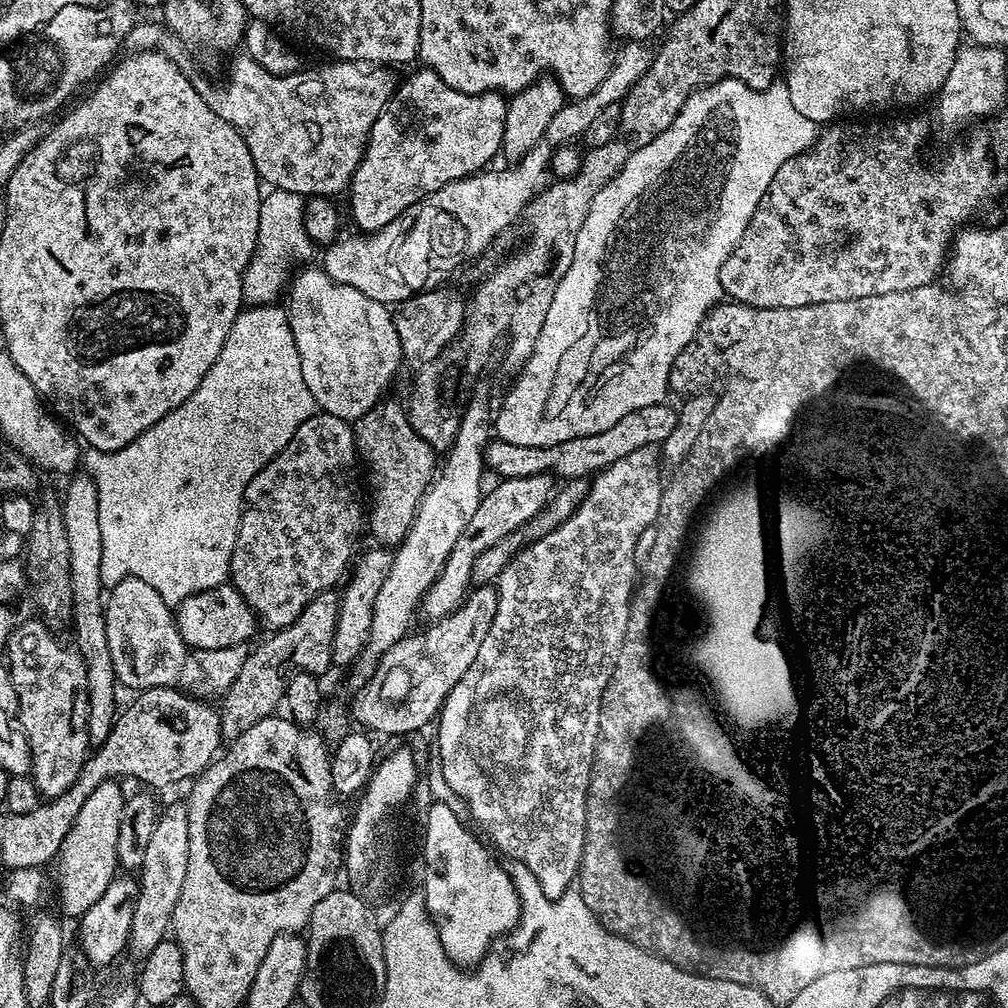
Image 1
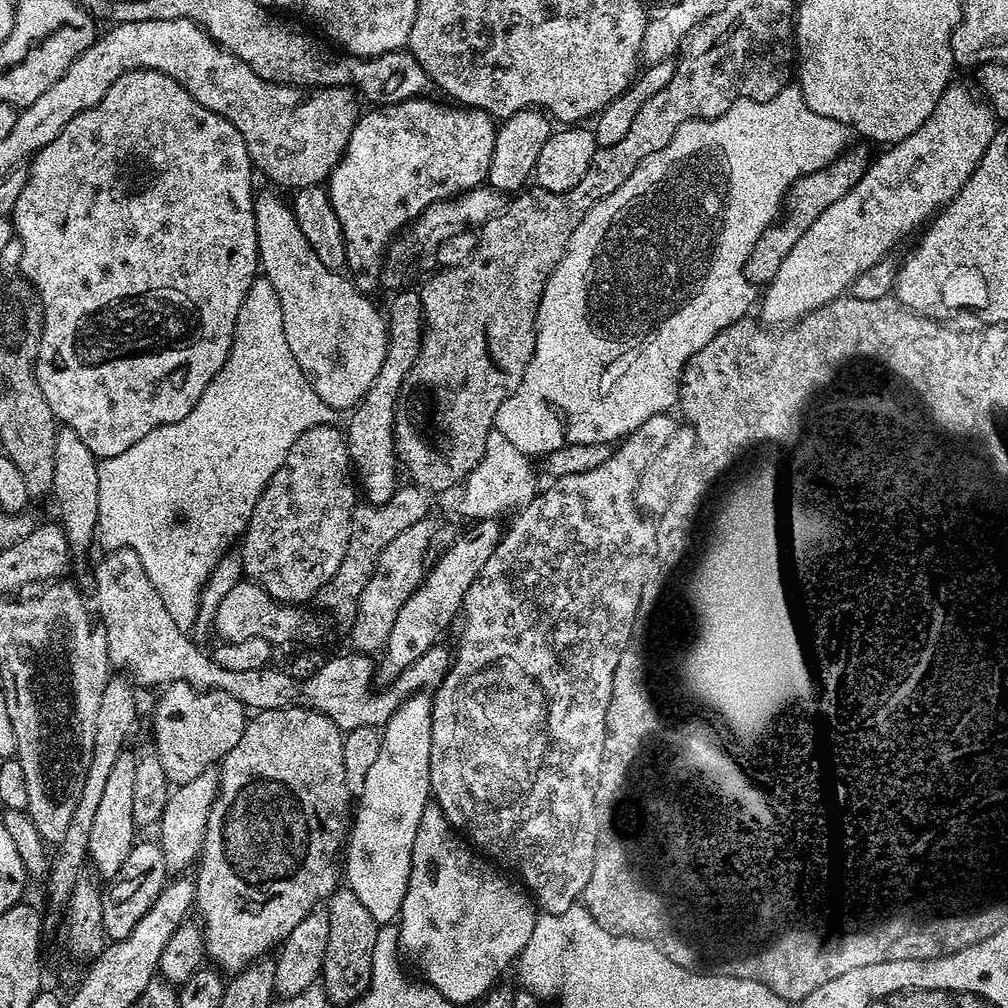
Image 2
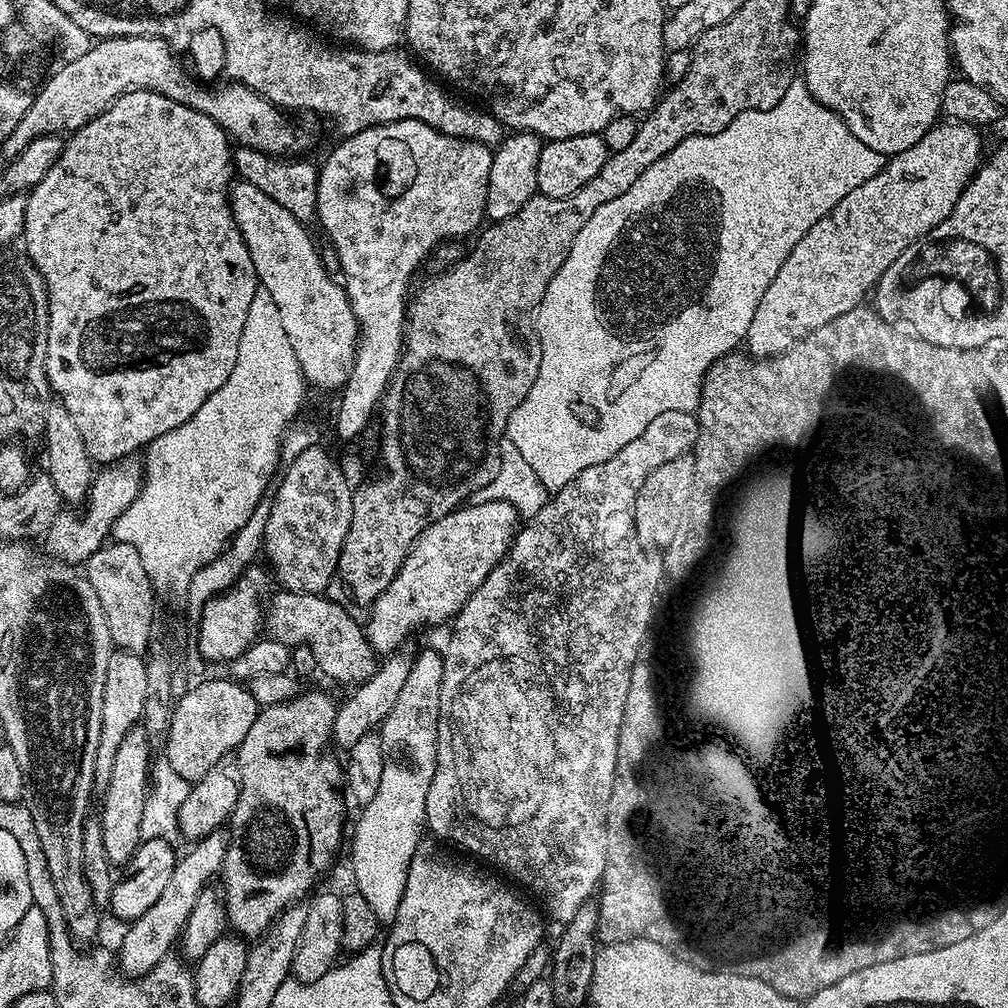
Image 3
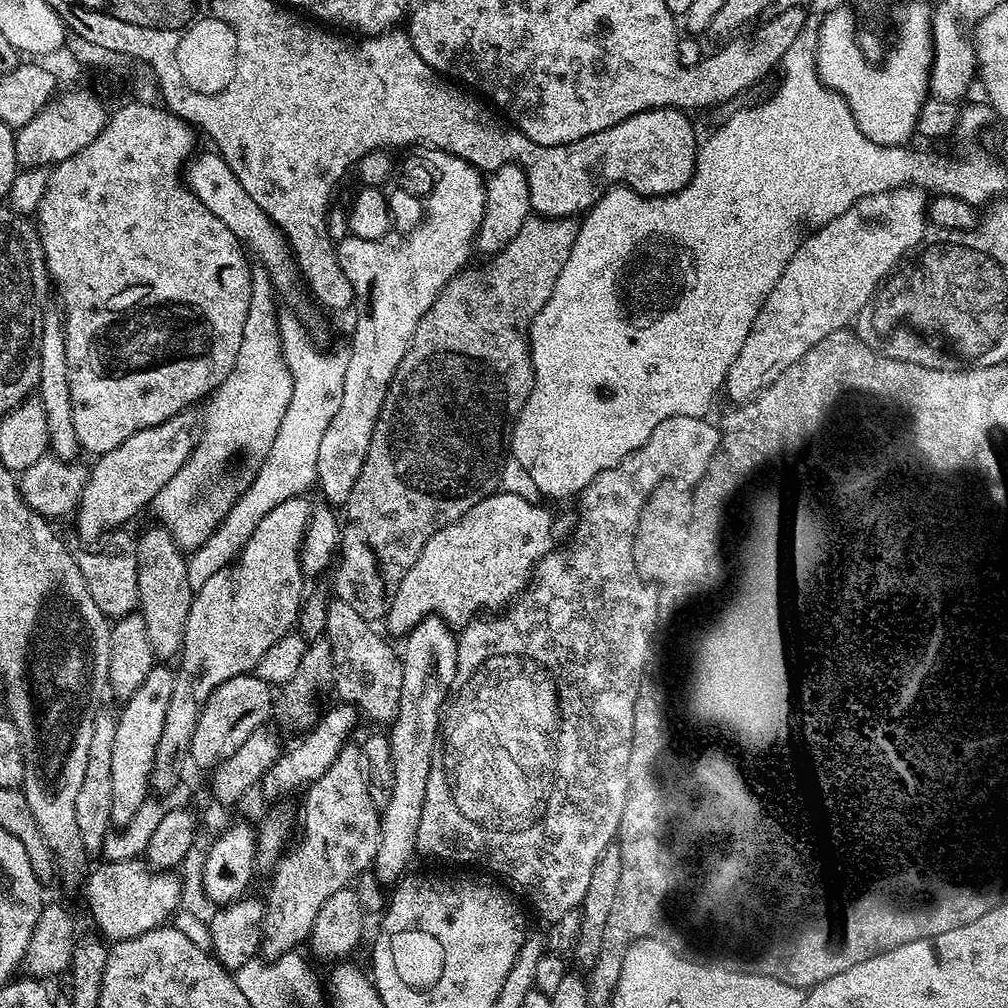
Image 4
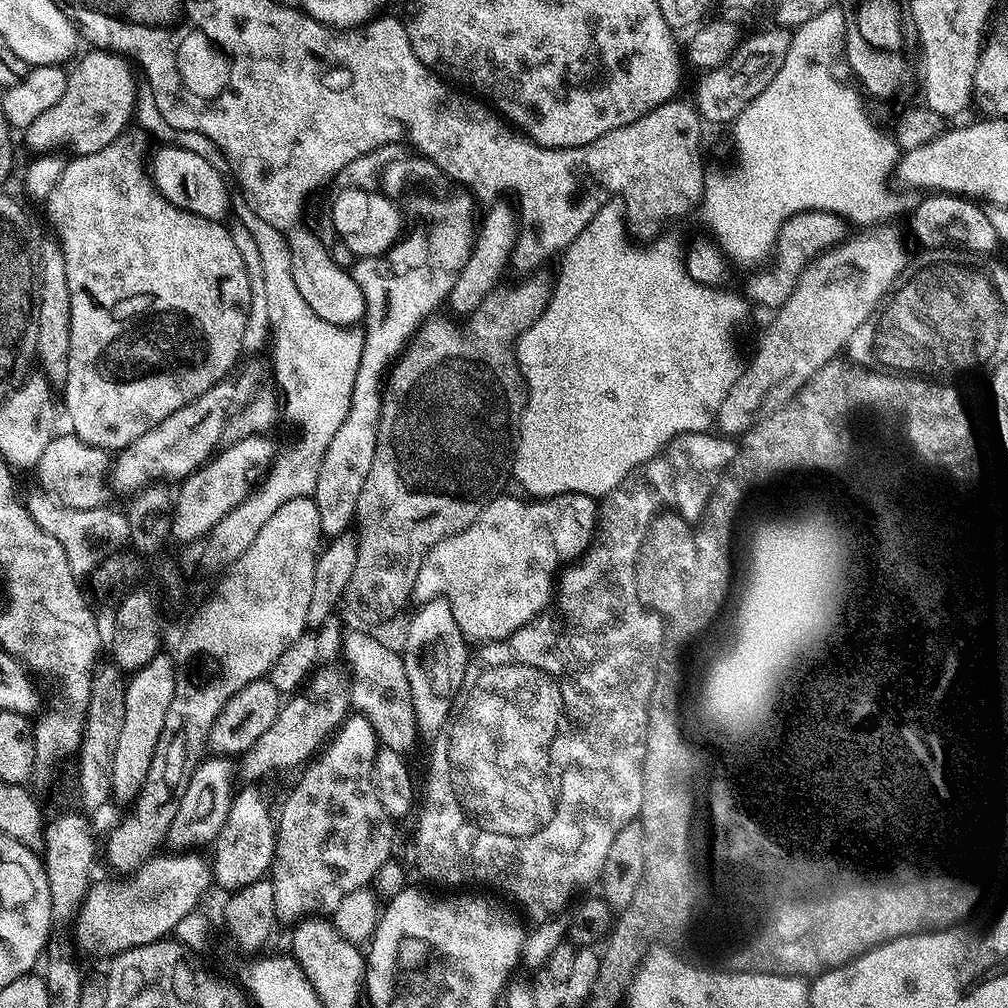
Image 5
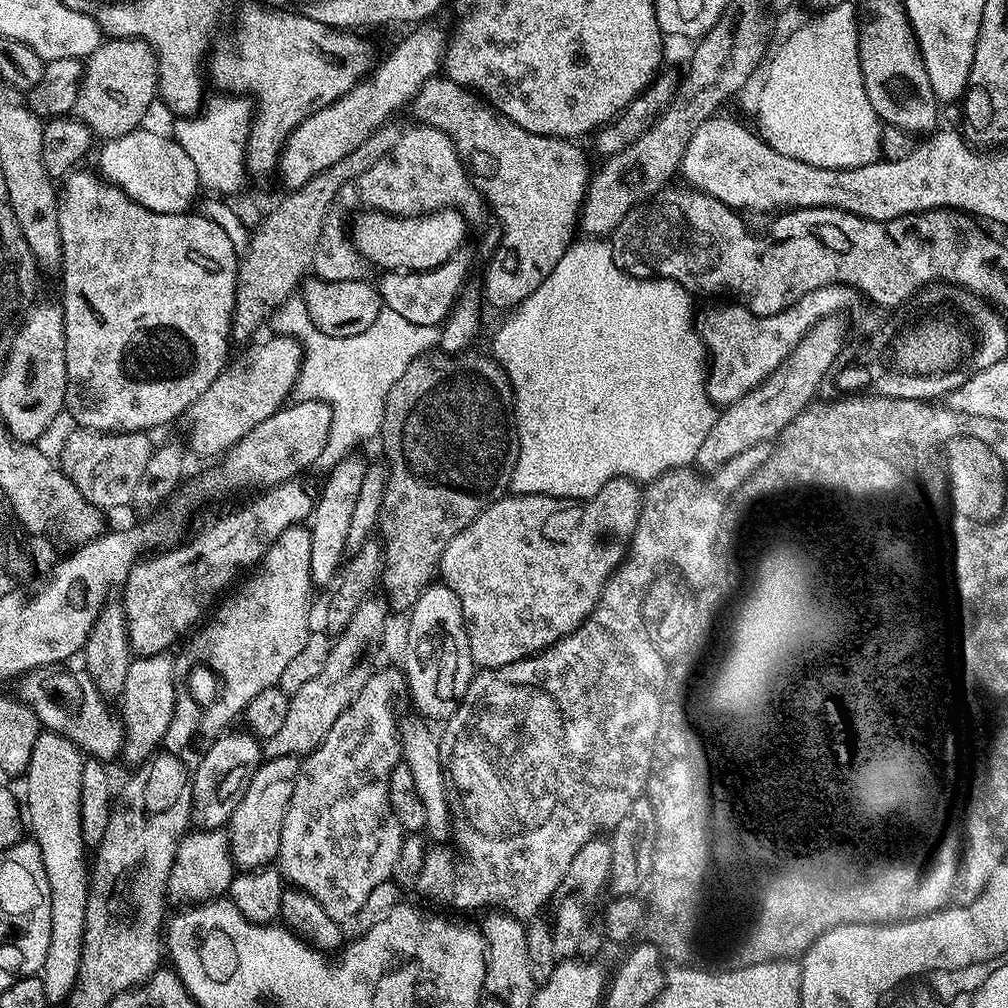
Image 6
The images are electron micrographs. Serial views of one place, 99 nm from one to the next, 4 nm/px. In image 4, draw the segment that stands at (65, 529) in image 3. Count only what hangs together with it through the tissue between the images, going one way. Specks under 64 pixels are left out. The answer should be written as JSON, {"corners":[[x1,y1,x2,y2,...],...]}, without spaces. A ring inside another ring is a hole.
{"corners":[[185,410,158,426,138,430,138,434,130,434,122,446,114,446,114,450,95,457,96,465,91,465,88,482,74,513,76,528,86,539,96,540,103,532,120,528,127,520,134,519,151,505,158,490,182,470,198,439,198,416,194,413]]}

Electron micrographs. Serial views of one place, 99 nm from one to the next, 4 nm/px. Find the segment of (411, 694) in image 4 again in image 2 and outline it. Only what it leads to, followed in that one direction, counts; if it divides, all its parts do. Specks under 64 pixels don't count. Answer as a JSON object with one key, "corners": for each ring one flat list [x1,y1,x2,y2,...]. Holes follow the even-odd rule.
{"corners":[[417,694,404,701,399,710,388,719,387,724,382,729,382,750,378,750,378,762,374,762,374,767,370,769,370,774,366,777,366,786,358,798,358,807,354,812,354,819,350,824,350,839,346,845,346,859,342,864,342,876,347,887,351,888,354,894,358,894,362,906,370,910,370,918,376,920,377,925,388,926,388,924,399,917,402,910,402,902,406,898,406,890,410,882,410,870,412,869,412,855,414,854,414,838,418,838,418,826,422,822,422,814,428,809,432,790,432,705,433,697,428,694]]}

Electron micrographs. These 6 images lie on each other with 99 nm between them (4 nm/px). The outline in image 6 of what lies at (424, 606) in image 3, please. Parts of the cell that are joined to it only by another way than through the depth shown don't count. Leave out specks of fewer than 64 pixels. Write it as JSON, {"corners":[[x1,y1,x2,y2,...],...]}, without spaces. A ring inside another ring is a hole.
{"corners":[[505,494,482,510,466,530,450,538,440,556,438,576,454,590,462,606,468,645,476,648,480,660,488,660,488,656,492,656,492,660,496,660,496,656,508,656,508,663,514,663,520,644,532,636,536,624,556,620,560,628,575,630,596,609,604,584,618,567,616,552,600,540,600,516,604,516,600,508,588,508,588,512,568,508,568,498]]}

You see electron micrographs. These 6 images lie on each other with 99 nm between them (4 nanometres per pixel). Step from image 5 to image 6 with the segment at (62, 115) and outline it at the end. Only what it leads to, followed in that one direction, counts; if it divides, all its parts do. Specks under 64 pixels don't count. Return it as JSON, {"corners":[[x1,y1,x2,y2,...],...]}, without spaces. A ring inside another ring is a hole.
{"corners":[[115,38,105,39,103,42,97,43,96,49,87,56,83,61,84,74,80,77,80,89,78,90,78,100,74,109,75,115,78,119,89,129,93,137,101,136,101,141,107,142,116,140,120,136,125,136,131,132,135,132,137,128,141,127,143,122,143,114,147,112,147,108,157,99,158,96,158,61,156,54,152,47,145,42,145,40,118,40]]}

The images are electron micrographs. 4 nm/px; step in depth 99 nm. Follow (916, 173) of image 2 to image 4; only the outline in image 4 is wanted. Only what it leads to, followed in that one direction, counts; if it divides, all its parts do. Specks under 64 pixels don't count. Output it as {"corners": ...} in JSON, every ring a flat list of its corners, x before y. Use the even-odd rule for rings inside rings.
{"corners":[[915,186,870,194,854,202,854,206,846,210,846,214,834,218,829,224,819,225,813,231,816,232,813,236,805,235,801,239,782,278,778,278,774,290,770,290,770,294,764,299,754,326,750,326,750,334,746,334,746,342,742,342,742,350,738,350,738,358,734,358,728,376,724,379,723,391,726,396,728,392,733,405,739,406,755,400,765,388,769,388,778,377,795,366,809,350,818,346,818,342,822,342,830,334,847,329,851,325,848,323,864,307,864,311,869,307,885,277,909,253,921,247,925,239,924,227,929,227,930,224,929,203,929,194]]}

